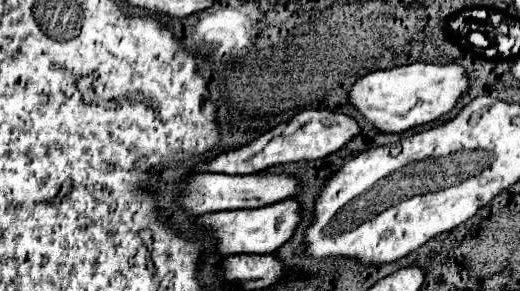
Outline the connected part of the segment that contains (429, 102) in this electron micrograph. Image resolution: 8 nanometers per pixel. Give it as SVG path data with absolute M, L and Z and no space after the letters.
M405 64L391 70L369 72L359 78L349 92L349 102L365 116L365 120L381 132L405 132L421 124L429 124L453 110L467 96L469 76L459 64Z

